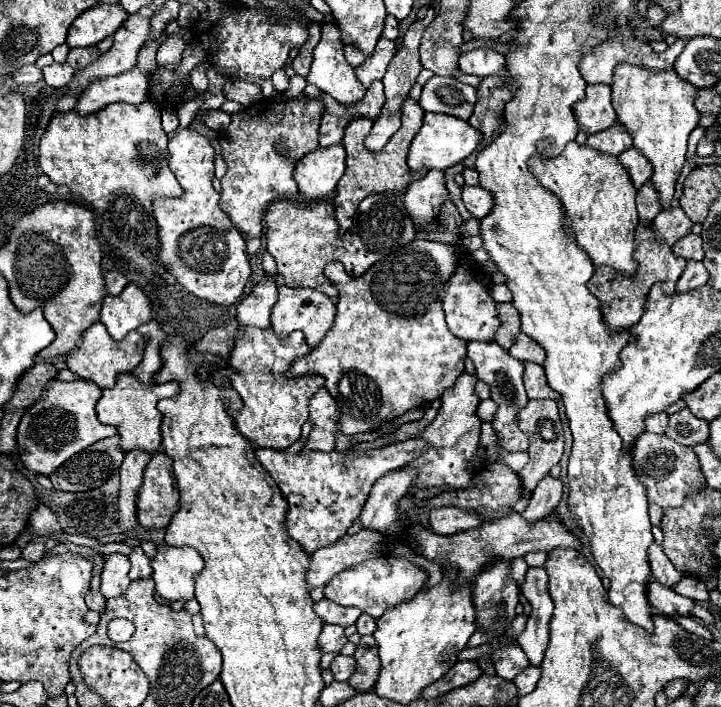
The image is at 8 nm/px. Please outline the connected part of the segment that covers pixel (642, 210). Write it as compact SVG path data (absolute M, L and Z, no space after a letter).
M645 182L641 186L641 190L637 192L637 212L639 212L639 218L651 222L659 214L659 210L661 210L659 192L655 190L653 182Z

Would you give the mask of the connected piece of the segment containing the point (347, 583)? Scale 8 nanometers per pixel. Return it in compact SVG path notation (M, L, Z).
M389 552L381 554L379 558L367 560L365 564L347 568L333 576L333 580L325 586L325 598L341 604L341 606L357 606L361 612L381 618L387 608L393 608L395 604L409 602L427 582L427 572L403 558L395 558Z

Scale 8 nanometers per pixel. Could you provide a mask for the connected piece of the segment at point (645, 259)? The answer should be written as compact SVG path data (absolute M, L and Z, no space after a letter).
M641 222L641 224L637 226L635 240L637 240L637 244L639 244L639 246L637 246L637 252L635 252L635 260L637 260L639 268L637 268L637 272L633 274L633 278L627 278L627 276L623 276L621 272L615 272L615 270L609 268L609 266L601 266L601 268L595 268L595 274L593 274L593 278L589 280L589 290L601 300L603 318L605 318L605 322L607 322L611 328L629 328L629 326L637 324L639 318L641 318L641 314L643 314L649 288L651 288L655 282L665 282L665 294L671 294L671 292L675 292L675 284L677 284L679 276L681 276L683 270L685 270L685 258L673 256L669 244L657 242L657 240L655 240L655 234L653 234L653 230L651 230L651 226L647 226L647 224Z

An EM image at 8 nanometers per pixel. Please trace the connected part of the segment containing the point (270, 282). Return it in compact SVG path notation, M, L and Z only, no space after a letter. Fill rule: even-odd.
M263 276L251 290L251 294L237 306L237 320L241 326L269 328L271 308L277 302L277 278Z

